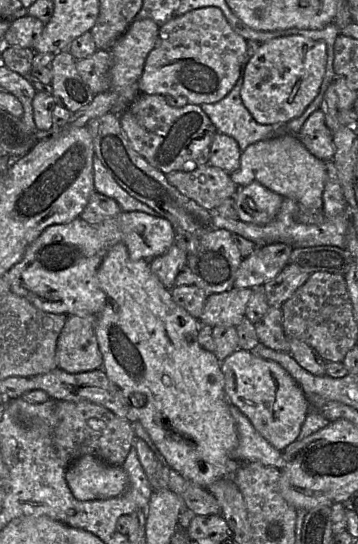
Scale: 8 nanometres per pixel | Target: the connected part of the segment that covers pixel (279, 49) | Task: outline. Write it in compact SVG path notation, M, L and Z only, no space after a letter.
M300 35L274 38L260 44L244 67L241 100L255 121L285 125L298 118L317 96L325 74L327 46L324 41Z

